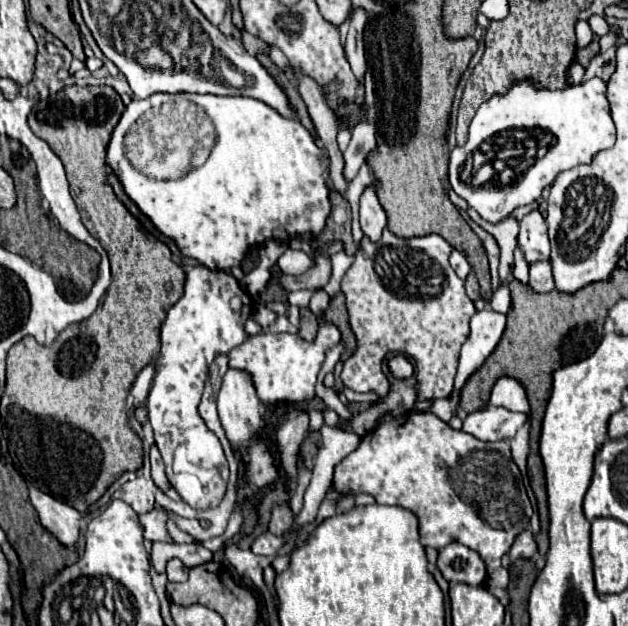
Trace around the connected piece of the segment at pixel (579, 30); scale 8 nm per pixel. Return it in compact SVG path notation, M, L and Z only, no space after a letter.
M578 20L575 26L576 34L576 46L577 47L586 47L590 41L593 40L593 33L590 31L590 26L588 21Z

